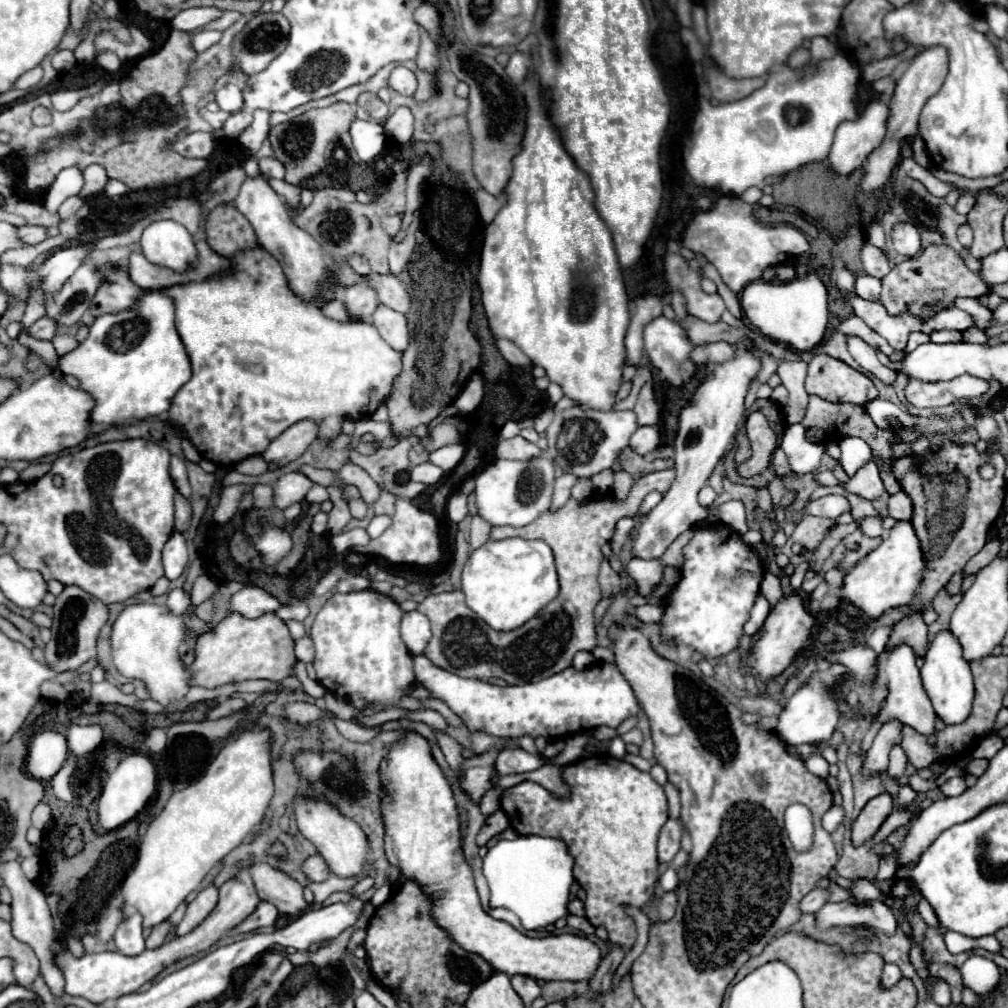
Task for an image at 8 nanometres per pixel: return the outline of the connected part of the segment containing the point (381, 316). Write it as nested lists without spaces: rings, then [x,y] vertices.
[[[378,305],[372,323],[376,325],[376,329],[380,331],[380,335],[398,351],[406,351],[408,347],[408,323],[406,317],[402,313],[396,313],[384,305]]]

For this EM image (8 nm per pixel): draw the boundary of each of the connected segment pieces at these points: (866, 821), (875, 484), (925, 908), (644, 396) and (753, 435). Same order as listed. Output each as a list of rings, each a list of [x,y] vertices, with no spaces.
[[[886,793],[868,801],[862,813],[852,823],[852,845],[860,847],[866,841],[870,841],[874,833],[880,829],[880,825],[884,823],[884,819],[890,815],[892,807],[894,807],[892,797]]]
[[[868,463],[864,469],[860,469],[848,483],[842,485],[848,493],[856,493],[868,501],[874,501],[884,495],[884,485],[878,475],[876,463]]]
[[[922,898],[917,906],[917,911],[929,927],[938,927],[938,919],[930,904]]]
[[[646,383],[640,389],[640,395],[638,395],[636,405],[634,405],[634,413],[638,417],[638,425],[658,425],[660,407],[658,407],[658,403],[654,399],[654,391],[652,391],[650,383]]]
[[[760,411],[748,415],[746,433],[752,445],[752,457],[746,463],[742,463],[737,470],[740,476],[750,478],[768,468],[778,439]]]

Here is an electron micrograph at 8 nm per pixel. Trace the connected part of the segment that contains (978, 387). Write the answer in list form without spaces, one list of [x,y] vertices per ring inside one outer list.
[[[960,375],[950,381],[930,381],[922,383],[920,379],[908,379],[906,399],[918,409],[924,407],[944,407],[956,401],[968,401],[984,395],[990,389],[990,383],[972,375]]]

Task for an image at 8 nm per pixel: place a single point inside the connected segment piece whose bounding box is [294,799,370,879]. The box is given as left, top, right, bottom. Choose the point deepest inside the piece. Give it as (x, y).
(344, 846)

